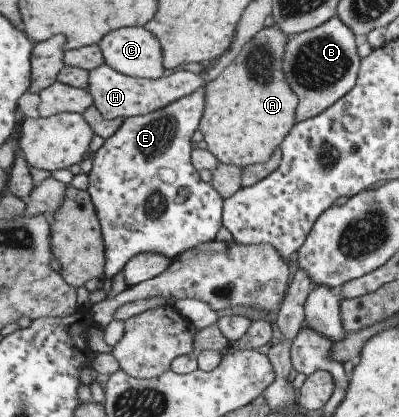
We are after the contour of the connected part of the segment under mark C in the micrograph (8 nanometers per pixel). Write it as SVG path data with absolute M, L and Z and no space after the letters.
M121 27L112 30L101 37L97 46L102 54L103 63L122 75L140 79L156 79L163 74L160 44L143 27Z

